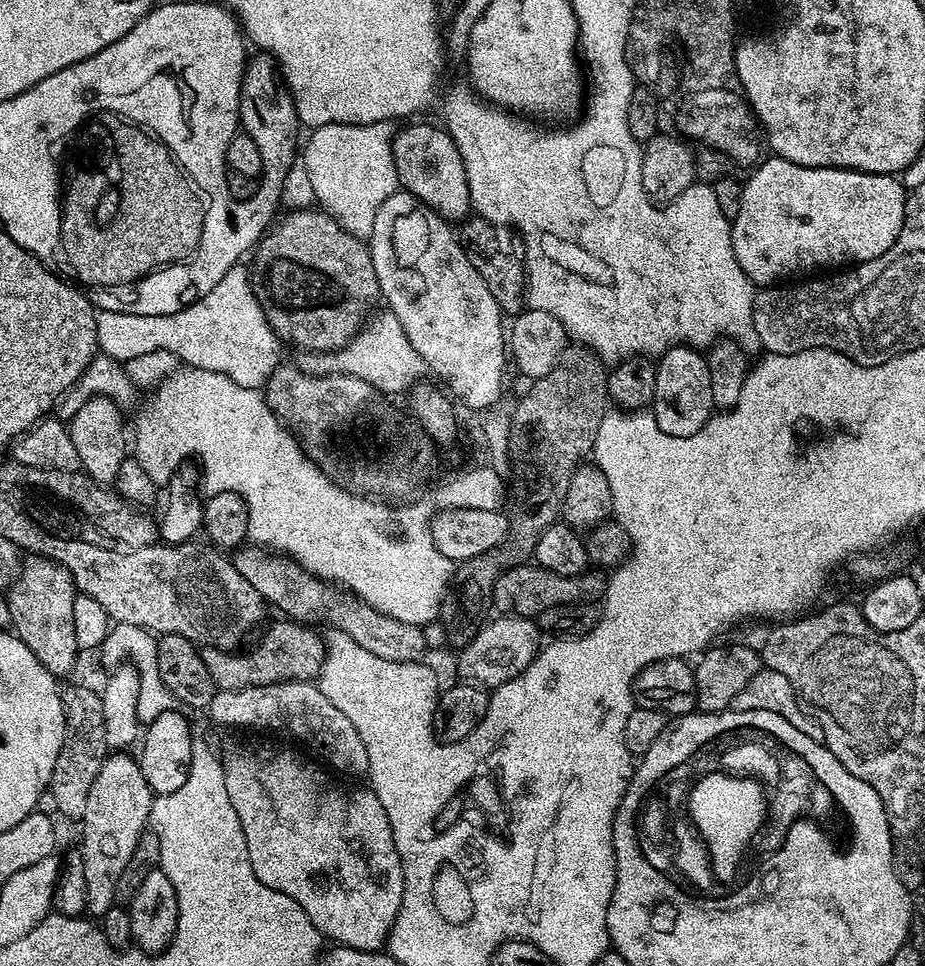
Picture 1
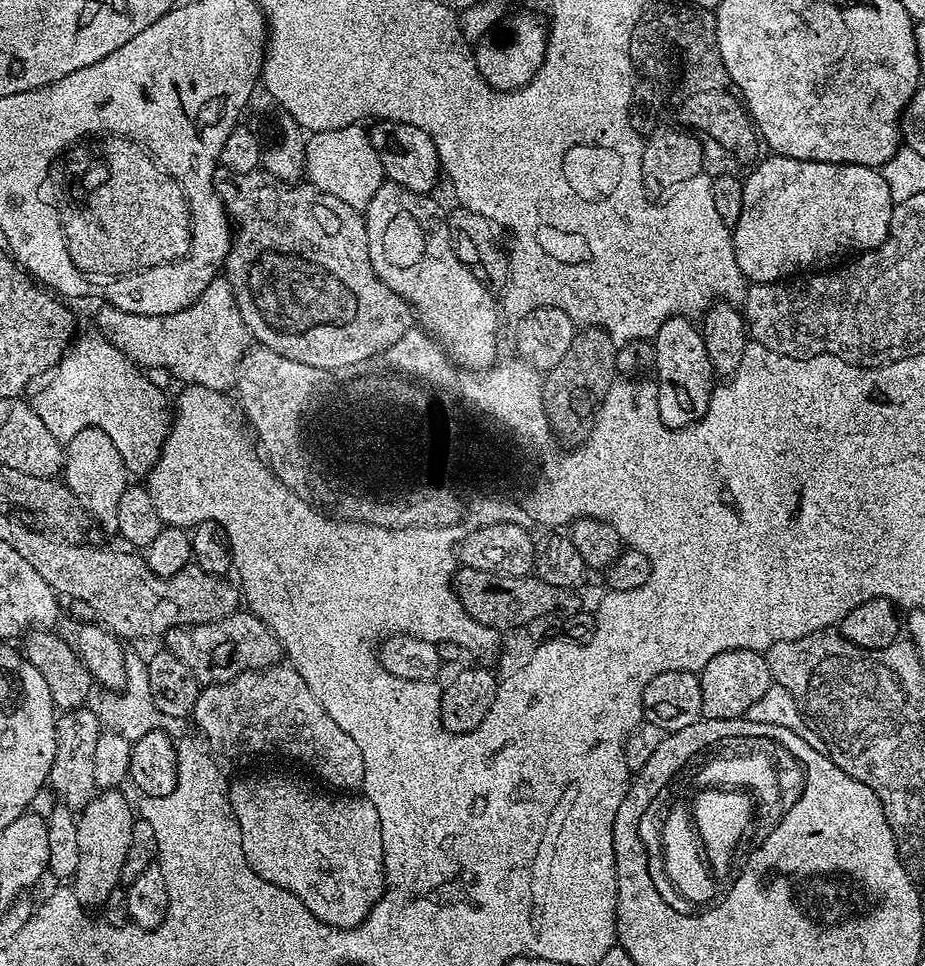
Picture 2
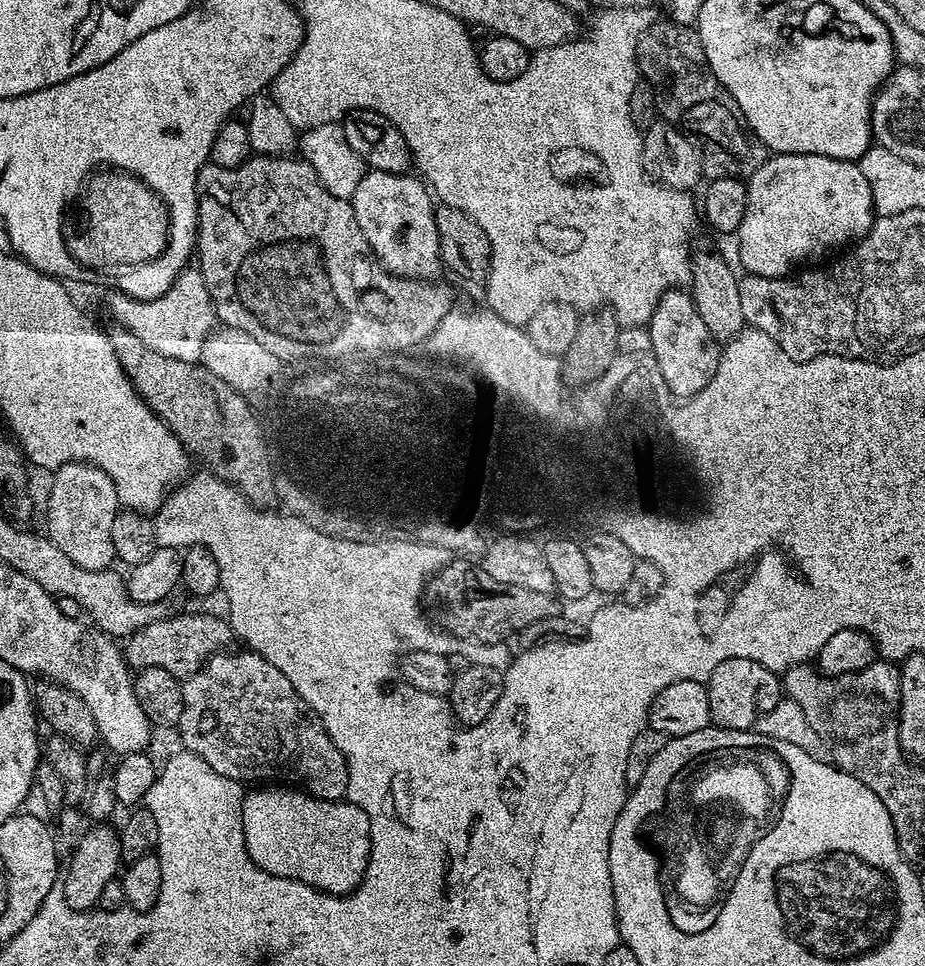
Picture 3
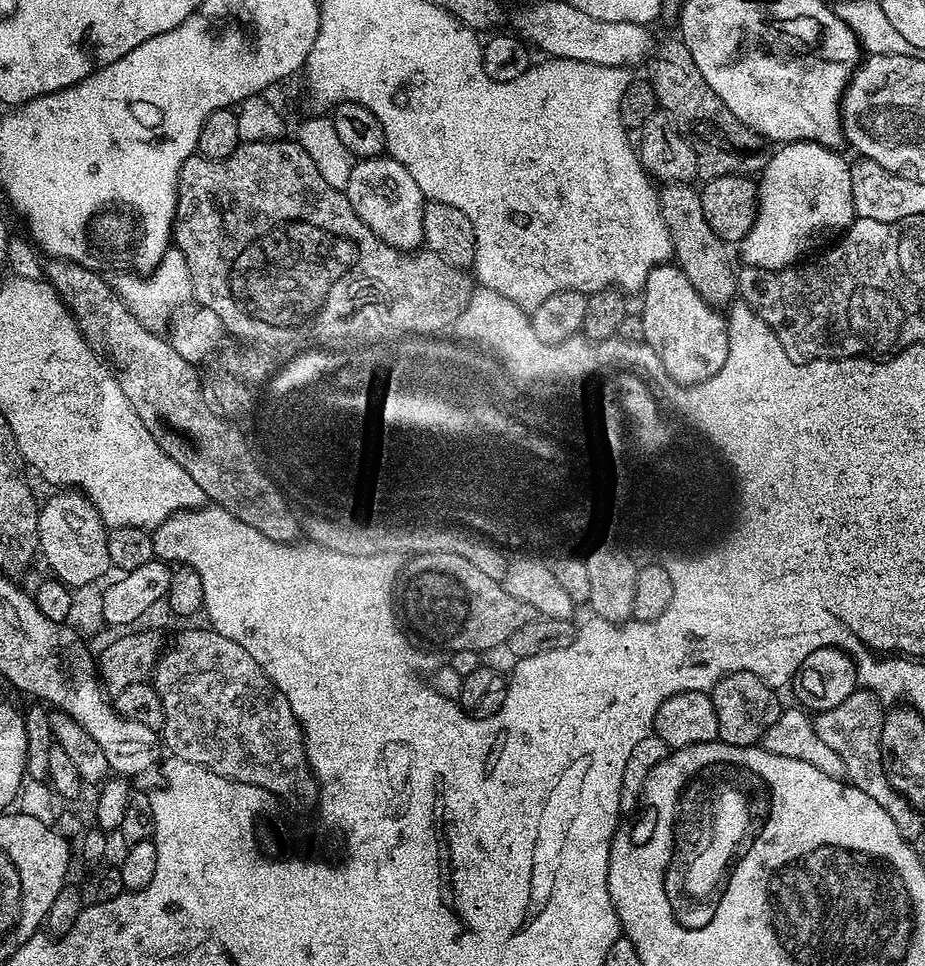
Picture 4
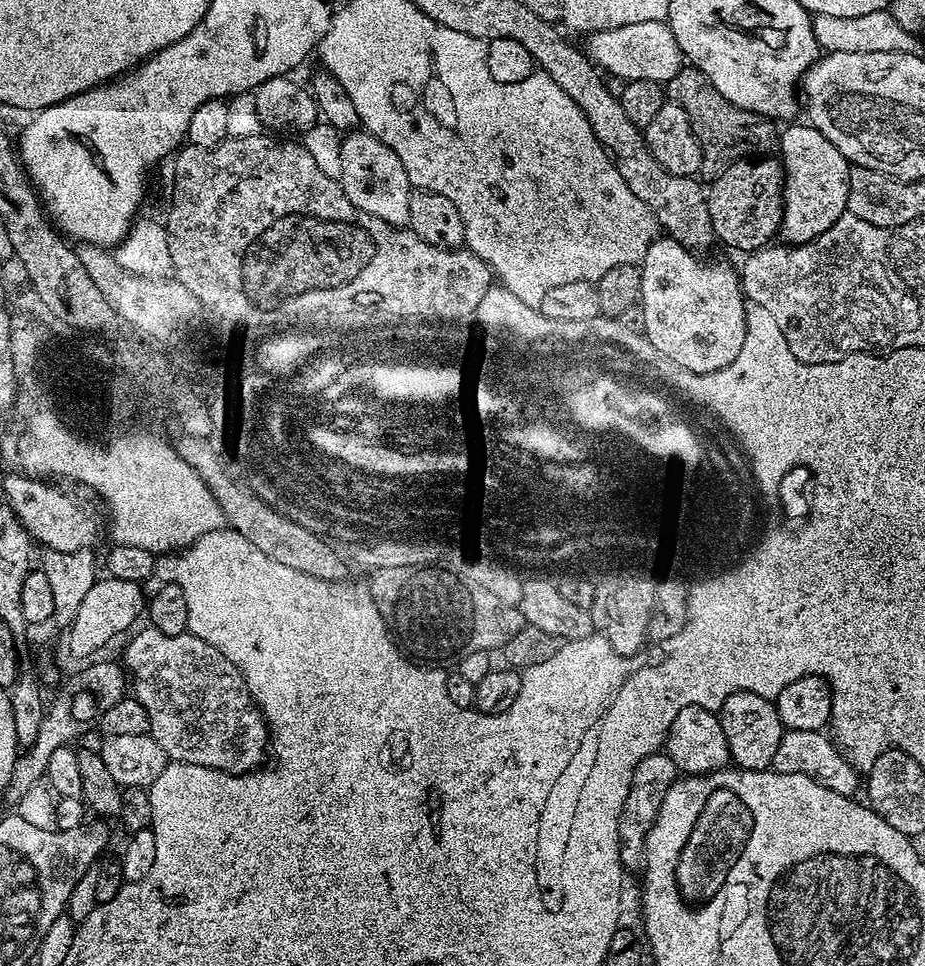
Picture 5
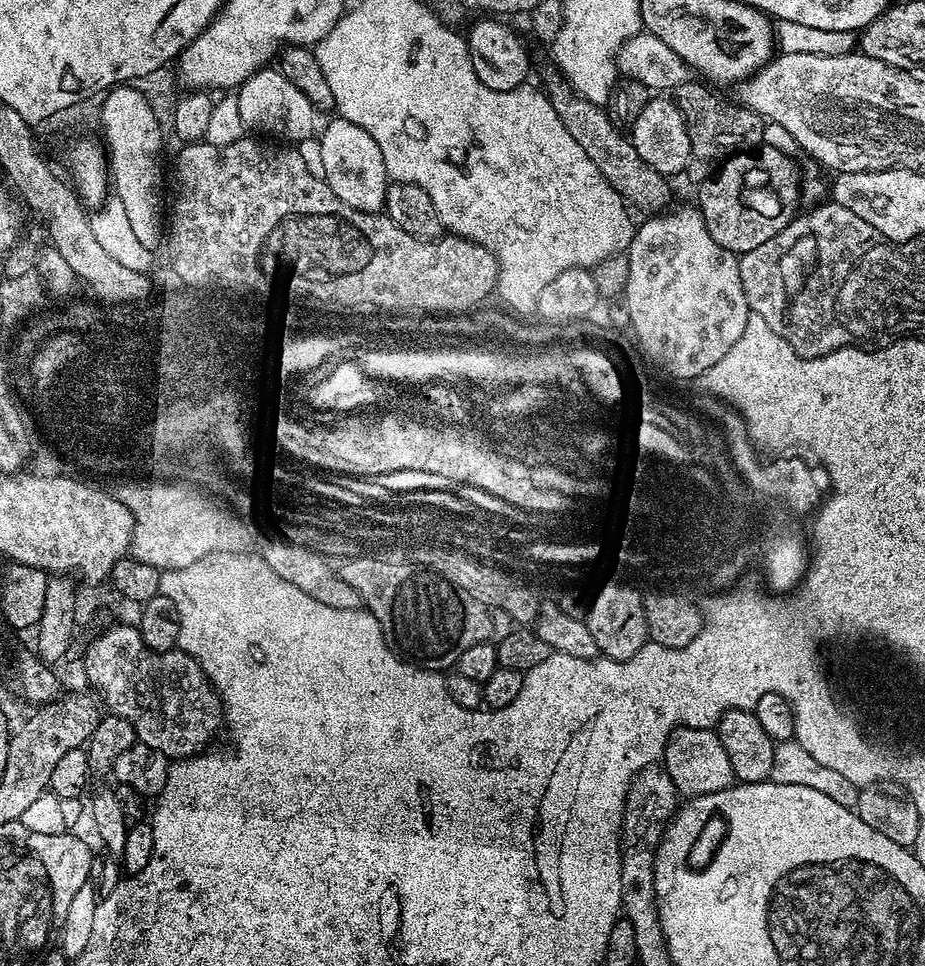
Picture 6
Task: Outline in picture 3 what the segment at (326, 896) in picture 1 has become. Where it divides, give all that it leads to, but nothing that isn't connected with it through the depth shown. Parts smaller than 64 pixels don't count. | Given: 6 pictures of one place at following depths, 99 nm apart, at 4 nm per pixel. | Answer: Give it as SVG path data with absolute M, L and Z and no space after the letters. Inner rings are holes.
M292 786L253 788L256 789L245 795L240 815L248 857L266 874L297 880L306 886L314 886L320 892L329 892L332 896L347 896L355 892L364 877L372 845L370 818L366 810L357 804L349 804L347 799L322 800Z

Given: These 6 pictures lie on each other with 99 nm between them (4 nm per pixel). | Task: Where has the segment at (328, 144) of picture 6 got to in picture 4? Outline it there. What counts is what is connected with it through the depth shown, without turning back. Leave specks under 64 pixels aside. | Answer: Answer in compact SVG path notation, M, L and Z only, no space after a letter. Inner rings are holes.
M381 154L357 159L350 170L346 195L350 206L354 206L354 214L358 214L384 244L394 246L400 252L415 252L424 244L424 195L418 190L418 182L410 178L410 170L391 156Z

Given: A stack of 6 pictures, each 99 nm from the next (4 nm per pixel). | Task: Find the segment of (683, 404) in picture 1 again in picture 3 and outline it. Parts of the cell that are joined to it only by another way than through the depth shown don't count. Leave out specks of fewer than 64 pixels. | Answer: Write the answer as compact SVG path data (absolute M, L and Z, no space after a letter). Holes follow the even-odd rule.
M678 287L664 292L646 327L652 343L651 353L662 370L664 385L675 399L683 402L702 391L718 370L722 344L714 338L714 334L710 334L706 322L702 322L691 291Z

